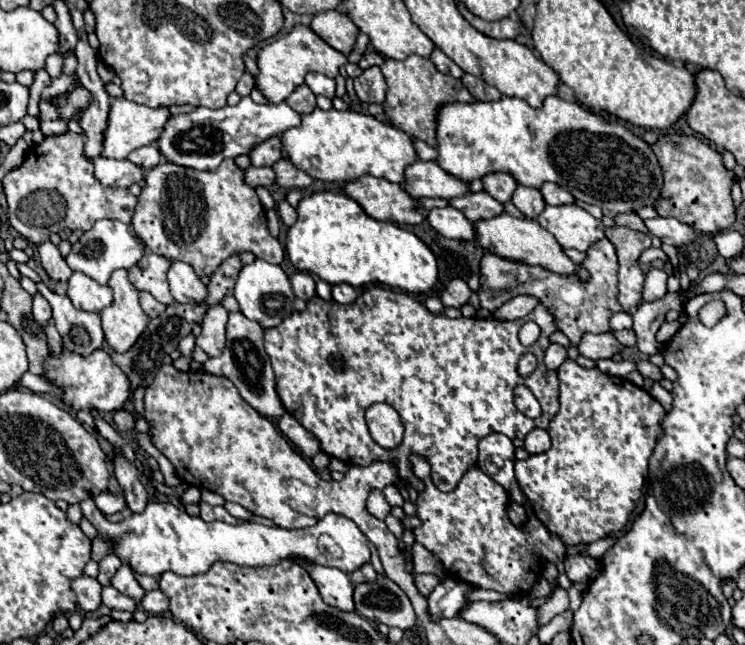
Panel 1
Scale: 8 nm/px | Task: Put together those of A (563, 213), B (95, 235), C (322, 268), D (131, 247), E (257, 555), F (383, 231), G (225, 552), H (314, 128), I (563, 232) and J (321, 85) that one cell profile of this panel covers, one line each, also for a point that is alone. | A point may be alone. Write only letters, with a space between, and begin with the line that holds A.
A I
B D
C F
E G
H
J

